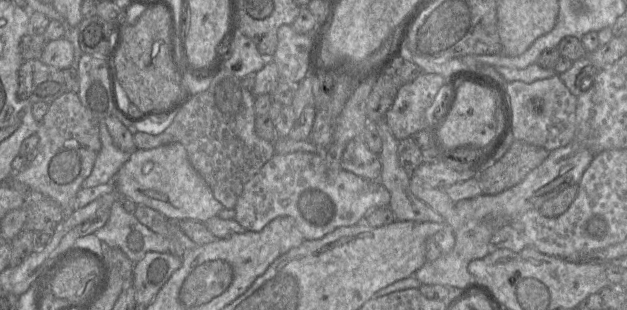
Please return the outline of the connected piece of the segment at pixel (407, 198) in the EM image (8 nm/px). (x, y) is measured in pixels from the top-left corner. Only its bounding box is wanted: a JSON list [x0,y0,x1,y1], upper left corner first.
[375,119,444,223]

